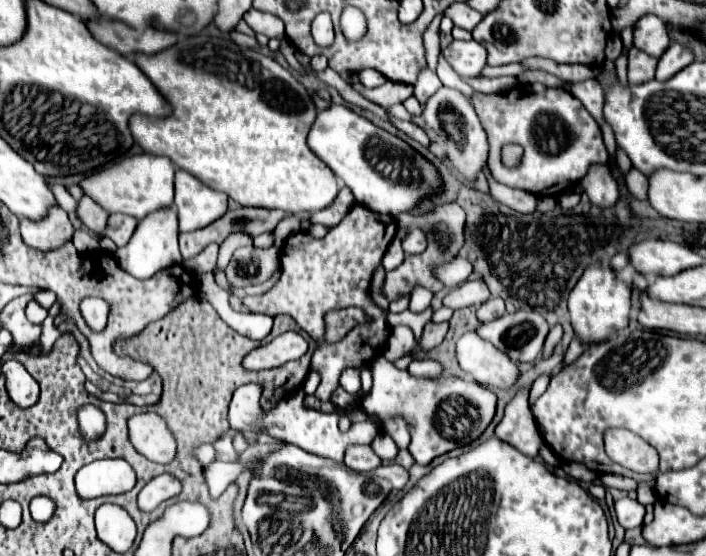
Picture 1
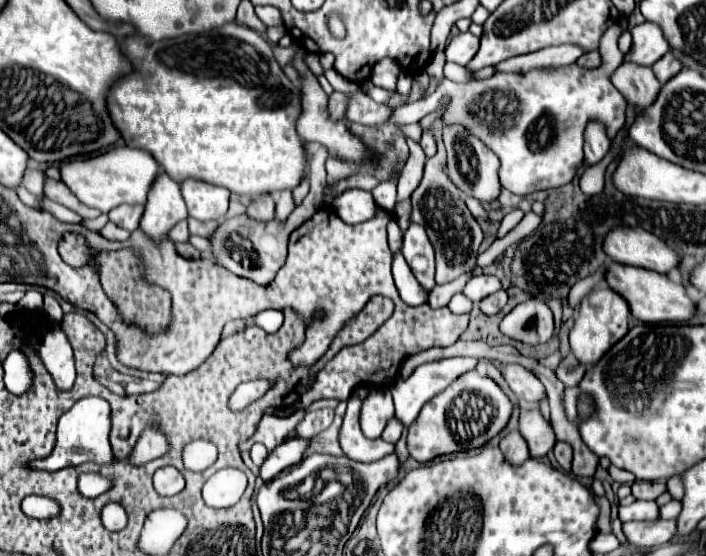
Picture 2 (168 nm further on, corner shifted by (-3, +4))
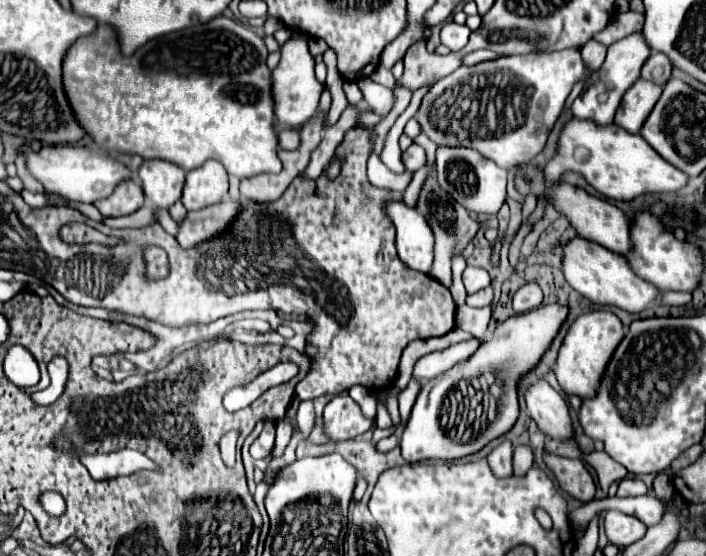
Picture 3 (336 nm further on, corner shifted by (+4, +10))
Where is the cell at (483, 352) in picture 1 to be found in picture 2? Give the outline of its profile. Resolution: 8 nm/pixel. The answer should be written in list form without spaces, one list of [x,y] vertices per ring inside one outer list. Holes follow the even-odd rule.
[[[502,364],[502,378],[508,382],[510,390],[518,396],[518,400],[526,402],[540,402],[546,396],[544,384],[538,382],[538,378],[526,370],[520,364]]]

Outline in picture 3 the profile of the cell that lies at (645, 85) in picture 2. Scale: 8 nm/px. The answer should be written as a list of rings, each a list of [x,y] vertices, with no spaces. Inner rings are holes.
[[[639,78],[623,96],[617,116],[615,116],[615,124],[623,126],[627,132],[637,134],[643,126],[643,122],[647,120],[649,112],[653,110],[653,106],[657,104],[661,96],[661,86],[655,86],[653,82],[647,82],[643,78]]]

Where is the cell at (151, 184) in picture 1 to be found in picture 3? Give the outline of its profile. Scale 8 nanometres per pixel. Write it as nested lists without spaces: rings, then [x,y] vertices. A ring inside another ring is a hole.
[[[21,144],[19,154],[25,158],[31,176],[39,180],[47,192],[55,192],[67,196],[69,200],[79,200],[87,204],[93,204],[95,200],[109,196],[109,192],[113,192],[113,188],[121,180],[131,178],[129,168],[125,168],[121,162],[115,162],[107,152],[99,152],[79,144],[43,146],[39,152],[33,152],[29,144]]]

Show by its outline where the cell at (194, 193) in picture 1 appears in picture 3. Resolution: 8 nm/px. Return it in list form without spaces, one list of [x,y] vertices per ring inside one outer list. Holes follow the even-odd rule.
[[[209,160],[201,168],[187,172],[181,202],[187,210],[205,208],[205,206],[221,202],[227,188],[229,184],[227,184],[225,166],[217,160]]]

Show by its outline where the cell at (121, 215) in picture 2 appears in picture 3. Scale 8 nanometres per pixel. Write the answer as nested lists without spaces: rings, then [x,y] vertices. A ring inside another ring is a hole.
[[[133,178],[123,180],[121,184],[117,184],[117,188],[113,190],[111,196],[97,200],[95,208],[103,214],[103,216],[125,216],[131,214],[135,210],[139,210],[145,202],[141,184]]]

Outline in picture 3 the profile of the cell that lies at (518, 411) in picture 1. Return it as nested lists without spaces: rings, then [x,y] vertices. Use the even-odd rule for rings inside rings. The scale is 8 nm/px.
[[[503,442],[487,456],[489,468],[497,478],[505,478],[505,476],[513,474],[511,460],[513,460],[513,444],[511,442]]]

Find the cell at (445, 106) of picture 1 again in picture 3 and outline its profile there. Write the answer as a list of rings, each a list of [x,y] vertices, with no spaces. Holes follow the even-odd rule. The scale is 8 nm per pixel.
[[[437,148],[437,182],[457,204],[475,214],[495,214],[507,198],[507,170],[469,148]]]

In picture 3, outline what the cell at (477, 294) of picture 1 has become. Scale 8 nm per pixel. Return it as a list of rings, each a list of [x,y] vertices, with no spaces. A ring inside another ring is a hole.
[[[467,266],[465,272],[463,272],[463,284],[465,284],[467,294],[473,294],[473,292],[477,292],[481,288],[487,288],[491,284],[491,278],[489,278],[487,270]]]

